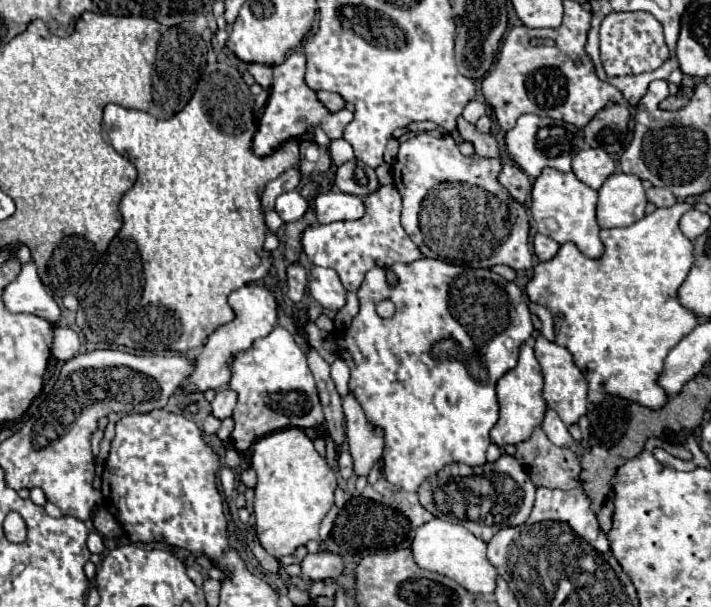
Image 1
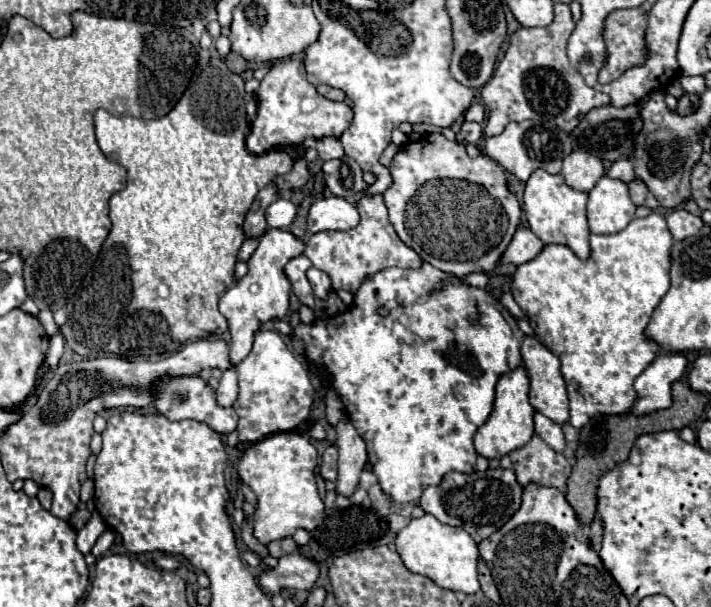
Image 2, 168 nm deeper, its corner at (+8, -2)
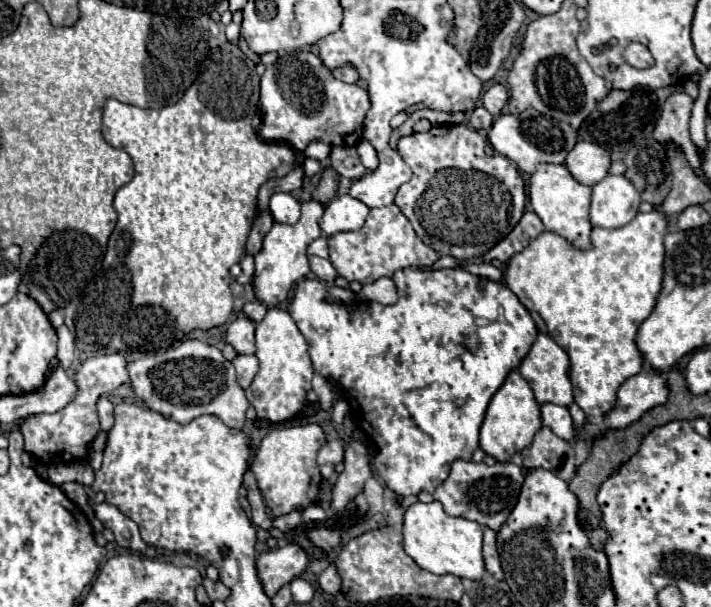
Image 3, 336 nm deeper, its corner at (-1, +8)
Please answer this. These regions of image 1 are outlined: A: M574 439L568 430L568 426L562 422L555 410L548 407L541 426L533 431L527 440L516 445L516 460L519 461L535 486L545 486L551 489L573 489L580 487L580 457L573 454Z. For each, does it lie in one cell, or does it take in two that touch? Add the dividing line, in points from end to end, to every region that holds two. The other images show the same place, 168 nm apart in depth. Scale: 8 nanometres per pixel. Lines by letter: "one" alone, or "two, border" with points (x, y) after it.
A: two, border (540, 426), (542, 431), (556, 445), (572, 448)

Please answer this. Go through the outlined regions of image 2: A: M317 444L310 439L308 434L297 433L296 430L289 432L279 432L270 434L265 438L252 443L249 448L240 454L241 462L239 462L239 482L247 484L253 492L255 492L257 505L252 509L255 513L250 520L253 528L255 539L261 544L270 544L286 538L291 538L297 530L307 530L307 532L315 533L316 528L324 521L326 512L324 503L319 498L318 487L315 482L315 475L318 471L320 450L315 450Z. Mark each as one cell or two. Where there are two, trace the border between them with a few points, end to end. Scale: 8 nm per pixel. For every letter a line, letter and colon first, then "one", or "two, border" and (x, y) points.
A: one

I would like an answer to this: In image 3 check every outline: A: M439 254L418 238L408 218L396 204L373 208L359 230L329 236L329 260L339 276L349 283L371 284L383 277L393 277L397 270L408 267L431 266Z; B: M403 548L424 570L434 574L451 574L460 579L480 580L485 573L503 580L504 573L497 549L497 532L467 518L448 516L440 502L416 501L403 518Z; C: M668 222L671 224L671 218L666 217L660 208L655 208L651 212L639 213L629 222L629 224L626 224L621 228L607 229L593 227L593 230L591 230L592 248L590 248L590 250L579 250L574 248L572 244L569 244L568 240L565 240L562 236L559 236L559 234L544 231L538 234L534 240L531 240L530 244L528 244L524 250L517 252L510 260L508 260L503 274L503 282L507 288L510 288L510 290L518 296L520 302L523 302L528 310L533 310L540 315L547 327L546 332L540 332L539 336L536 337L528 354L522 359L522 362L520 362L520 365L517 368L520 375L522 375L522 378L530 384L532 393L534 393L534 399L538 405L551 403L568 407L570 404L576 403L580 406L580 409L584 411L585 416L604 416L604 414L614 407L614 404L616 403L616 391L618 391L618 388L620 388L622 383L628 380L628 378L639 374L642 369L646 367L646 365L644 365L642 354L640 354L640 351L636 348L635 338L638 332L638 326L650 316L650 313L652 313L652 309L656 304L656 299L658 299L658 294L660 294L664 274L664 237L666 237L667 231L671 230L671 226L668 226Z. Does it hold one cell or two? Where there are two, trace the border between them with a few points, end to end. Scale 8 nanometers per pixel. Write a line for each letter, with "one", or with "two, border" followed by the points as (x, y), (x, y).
A: one
B: two, border (483, 527), (482, 558), (487, 572)
C: two, border (546, 332), (569, 360), (567, 375), (571, 384), (574, 402)

